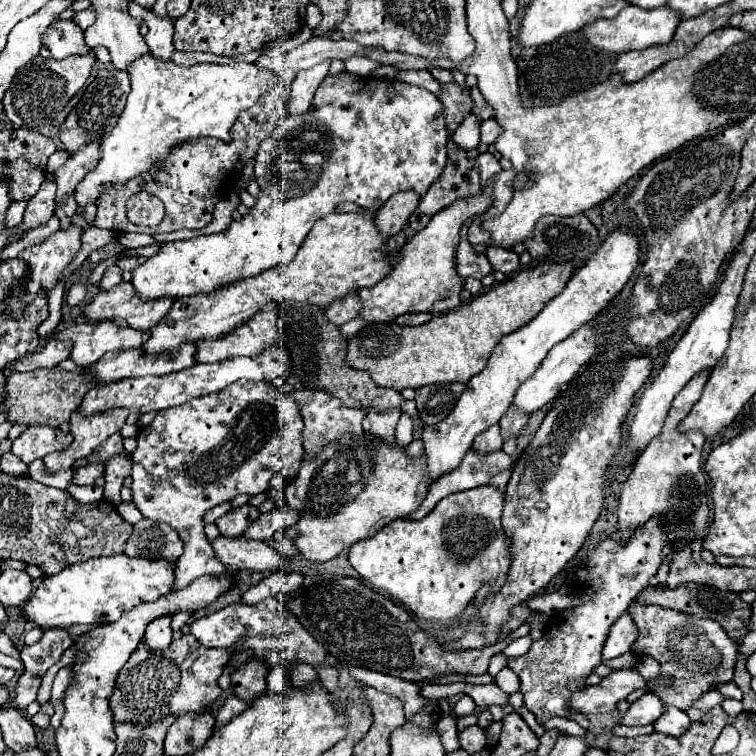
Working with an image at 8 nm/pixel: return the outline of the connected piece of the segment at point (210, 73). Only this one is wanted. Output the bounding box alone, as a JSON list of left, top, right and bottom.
[74,54,276,206]

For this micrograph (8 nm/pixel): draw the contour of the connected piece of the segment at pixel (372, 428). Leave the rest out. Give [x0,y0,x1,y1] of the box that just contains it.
[362,410,400,448]

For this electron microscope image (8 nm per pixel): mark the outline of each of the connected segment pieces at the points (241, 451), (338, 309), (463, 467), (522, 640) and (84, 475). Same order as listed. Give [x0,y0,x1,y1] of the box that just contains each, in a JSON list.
[[132,380,304,590],[326,292,360,326],[408,450,512,520],[504,636,532,658],[74,464,104,486]]

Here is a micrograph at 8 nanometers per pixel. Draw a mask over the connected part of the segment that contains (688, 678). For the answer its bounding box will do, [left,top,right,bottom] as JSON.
[628,602,738,710]

